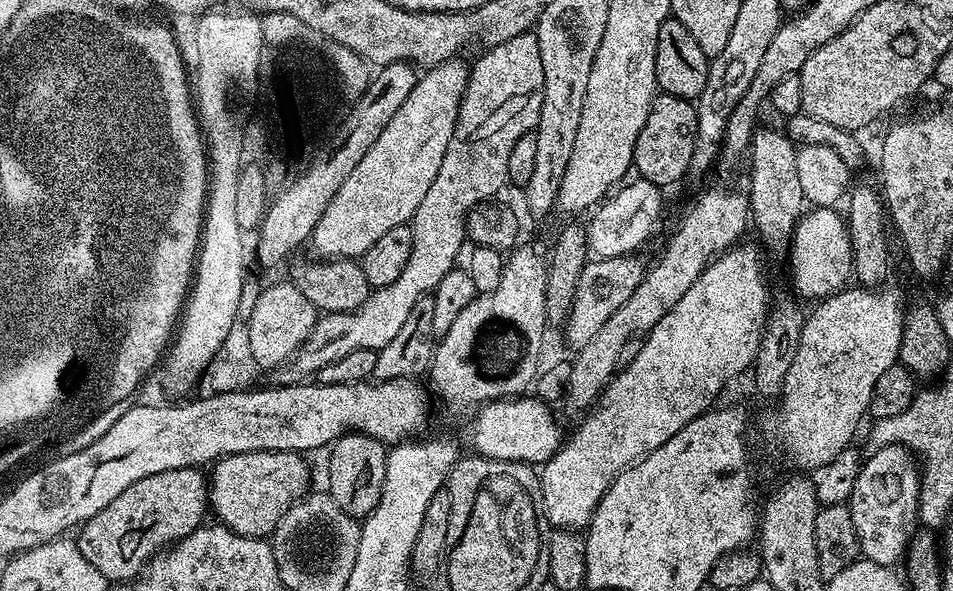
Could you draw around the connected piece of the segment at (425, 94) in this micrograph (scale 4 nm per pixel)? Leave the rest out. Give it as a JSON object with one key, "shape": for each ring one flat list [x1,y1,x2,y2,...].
{"shape":[[460,58,444,60,440,64,429,67,428,72,417,79,414,90,410,90,410,98,406,98,406,102,402,102,402,106,398,106,398,114,394,114,394,118,390,118,390,122,386,126,386,130,382,130,382,134,378,134,378,142,374,142,374,146,370,146,370,150,366,150,366,154,362,154,362,162,358,162,358,166,354,166,354,170,350,170,350,178,346,178,346,182,342,182,342,186,338,186,338,194,334,194,334,198,330,198,330,206,326,206,326,210,322,214,322,218,318,218,316,228,312,231,310,244,316,247,317,257,320,258,360,258,363,257,366,250,370,250,370,246,374,246,374,242,378,242,378,238,382,238,382,234,386,234,386,230,394,230,394,226,399,224,408,224,412,215,418,210,418,202,422,202,422,198,426,198,426,190,430,190,430,186,434,182,434,178,438,174,438,166,442,166,442,158,448,149,450,138,456,129,456,119,460,113,460,104,464,101,464,91,468,85,468,74,470,68,466,63,463,64]]}

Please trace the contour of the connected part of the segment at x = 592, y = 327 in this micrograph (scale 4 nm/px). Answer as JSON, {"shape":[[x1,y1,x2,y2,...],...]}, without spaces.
{"shape":[[636,254,606,257,585,264,574,290,572,309,562,328,565,338,573,344,573,349,579,350,586,346,586,342,590,342,590,338,602,330,603,324,610,319,610,314,614,314,614,310,618,310,618,306,622,306,622,302,626,302,634,290,638,290,646,271,638,257,640,256]]}

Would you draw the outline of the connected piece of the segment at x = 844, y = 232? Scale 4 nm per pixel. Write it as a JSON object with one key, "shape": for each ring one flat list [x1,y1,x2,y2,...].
{"shape":[[813,207,805,211,796,223,796,232,792,235,790,257,792,256,792,276,796,279,796,288,811,302,819,302,833,292,839,292,849,283,852,270,852,240,848,236,848,226,843,215,836,213,835,207]]}

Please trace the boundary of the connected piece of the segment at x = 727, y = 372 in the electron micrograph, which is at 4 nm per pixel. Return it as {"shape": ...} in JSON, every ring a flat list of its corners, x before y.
{"shape":[[737,243,711,260,708,268,698,274,698,280,690,286,690,290,686,290,686,294,682,294,682,298,678,298,678,302,674,302,662,322,646,333,636,355,608,381,599,400,585,415,589,416,581,422,580,429,569,440,567,437,560,449,543,464,539,473,542,516,547,523,548,520,552,523,553,529,580,530,587,526,592,521,598,502,604,497,604,491,612,485,617,474,674,438,674,434,678,434,678,430,686,427,691,420,709,411,717,403,716,395,735,376,751,369,770,303,768,288,764,285,764,272,760,269,760,256,756,253,757,245,744,243]]}

